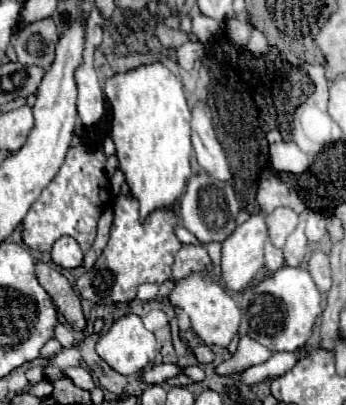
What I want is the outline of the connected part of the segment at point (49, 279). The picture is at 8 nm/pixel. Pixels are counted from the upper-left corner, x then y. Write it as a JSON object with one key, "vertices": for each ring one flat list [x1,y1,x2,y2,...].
{"vertices":[[37,259,35,273,37,273,41,287,51,295,57,309,65,315,67,323,73,329,81,331,85,327,85,317,83,317,83,311,81,311,81,299,75,293,75,289,71,287,71,283,61,275,61,271,43,263,41,259]]}

